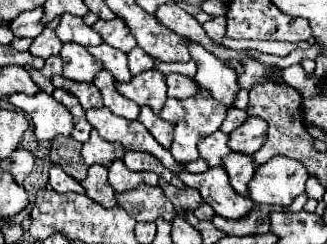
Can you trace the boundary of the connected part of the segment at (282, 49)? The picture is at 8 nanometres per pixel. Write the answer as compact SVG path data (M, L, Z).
M227 36L223 38L222 45L234 50L254 49L262 53L281 57L287 56L295 49L308 49L310 47L310 44L307 41L291 43L284 41L235 40Z

